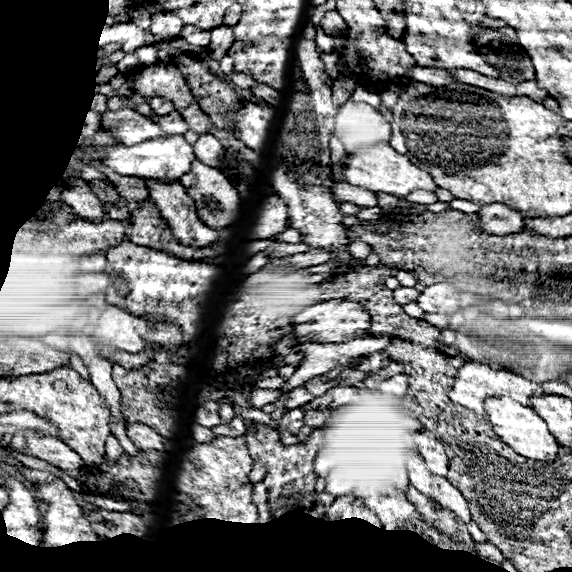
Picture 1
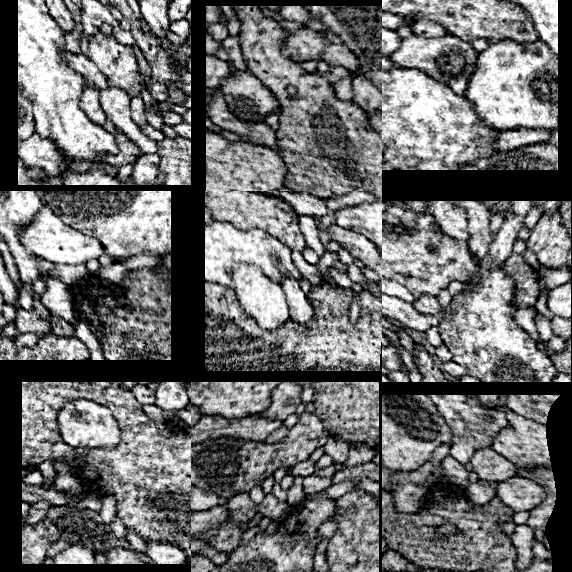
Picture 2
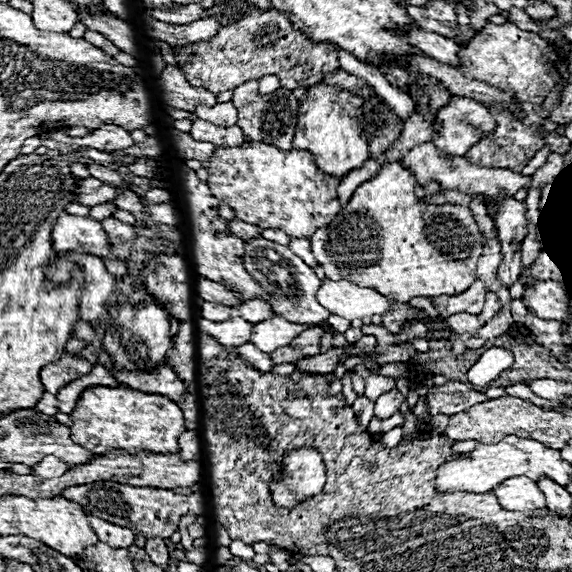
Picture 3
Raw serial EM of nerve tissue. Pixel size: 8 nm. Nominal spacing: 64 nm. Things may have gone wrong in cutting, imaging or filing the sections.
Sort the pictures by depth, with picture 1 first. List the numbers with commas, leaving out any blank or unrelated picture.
1, 2, 3

